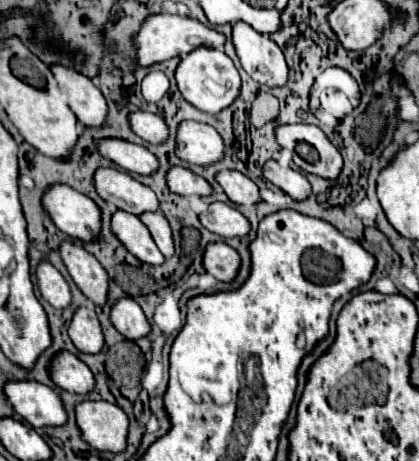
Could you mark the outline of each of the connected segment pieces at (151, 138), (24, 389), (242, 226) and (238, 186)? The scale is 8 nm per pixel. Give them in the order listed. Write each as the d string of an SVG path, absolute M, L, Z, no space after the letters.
M144 110L130 112L128 124L134 134L138 134L142 140L146 140L150 144L160 144L168 136L168 128L166 128L164 120L152 112L144 112Z
M36 380L6 382L4 394L12 410L16 410L16 414L20 414L34 428L60 426L66 422L60 396Z
M214 202L214 210L208 214L200 214L200 222L210 232L222 236L222 238L234 238L234 236L246 236L250 230L248 220L228 204Z
M222 170L216 174L216 182L226 196L236 204L256 204L260 200L258 186L238 170Z

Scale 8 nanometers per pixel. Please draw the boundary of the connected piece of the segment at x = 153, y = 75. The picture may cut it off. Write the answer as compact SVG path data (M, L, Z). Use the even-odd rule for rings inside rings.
M150 72L141 82L141 93L148 103L156 103L170 88L170 82L164 72Z

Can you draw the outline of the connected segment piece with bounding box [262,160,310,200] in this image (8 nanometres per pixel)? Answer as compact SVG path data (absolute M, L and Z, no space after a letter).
M268 160L262 166L262 174L266 180L270 180L274 186L284 190L294 200L304 200L310 194L310 182L300 172L284 168L276 160Z

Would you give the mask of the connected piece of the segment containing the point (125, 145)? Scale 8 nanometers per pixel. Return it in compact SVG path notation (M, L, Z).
M100 138L96 140L96 148L104 158L112 160L128 172L152 174L158 168L158 160L154 154L150 154L144 146L122 138Z

